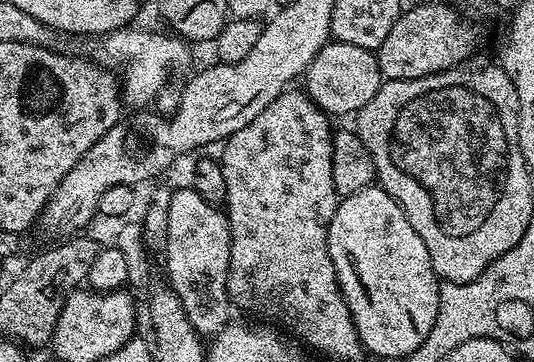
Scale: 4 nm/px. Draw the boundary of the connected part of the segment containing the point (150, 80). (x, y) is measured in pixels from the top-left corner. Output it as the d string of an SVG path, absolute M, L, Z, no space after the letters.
M133 25L123 26L121 30L113 30L107 34L95 37L94 42L88 51L89 57L97 62L99 66L107 67L120 75L120 89L124 95L124 102L127 107L146 108L158 97L163 86L167 85L170 70L182 66L190 58L191 47L183 39L173 33L153 34L150 30L134 30Z

